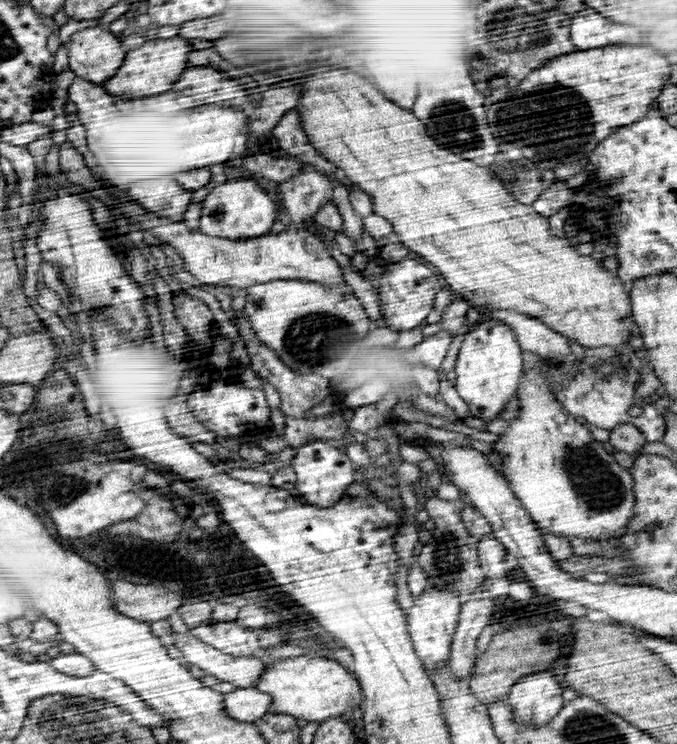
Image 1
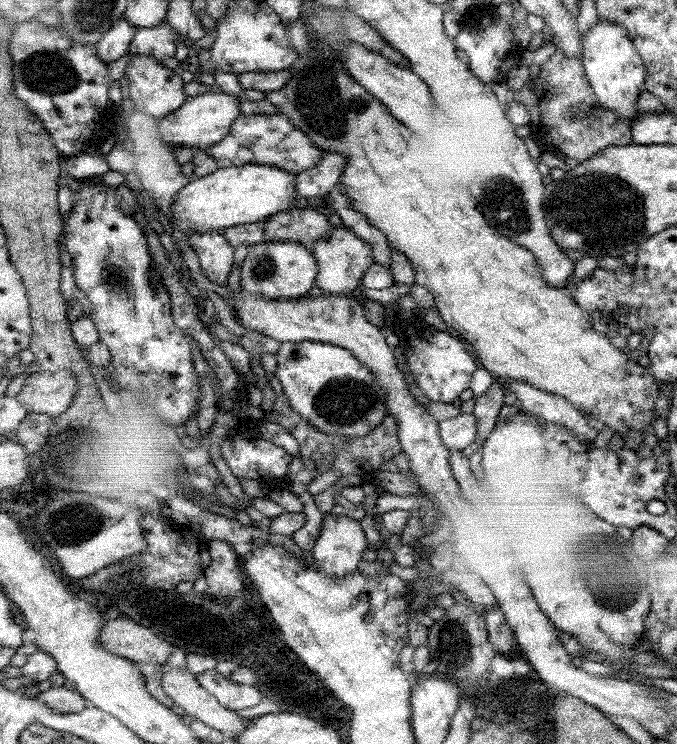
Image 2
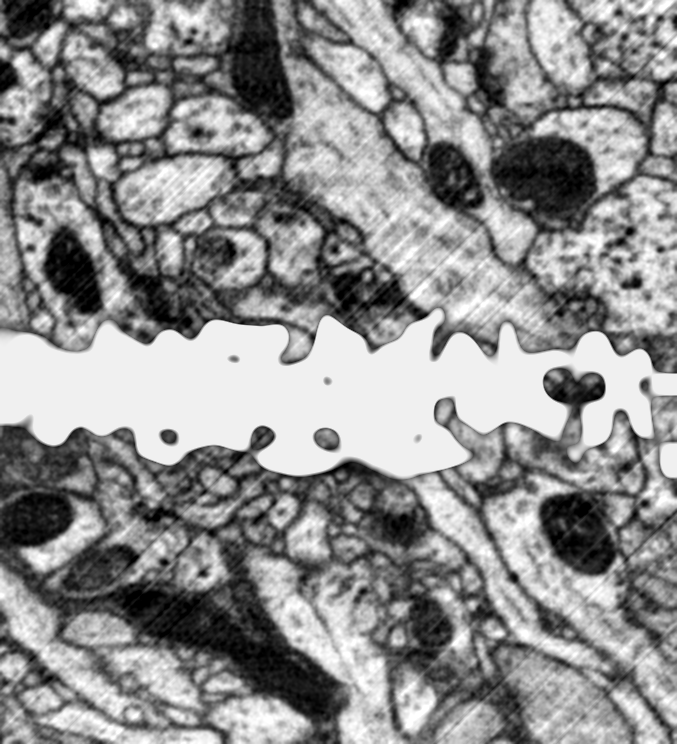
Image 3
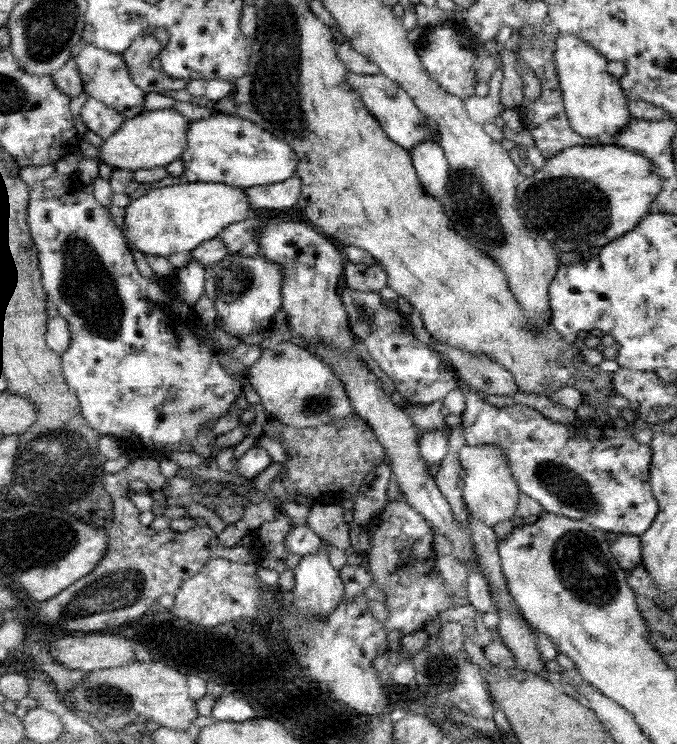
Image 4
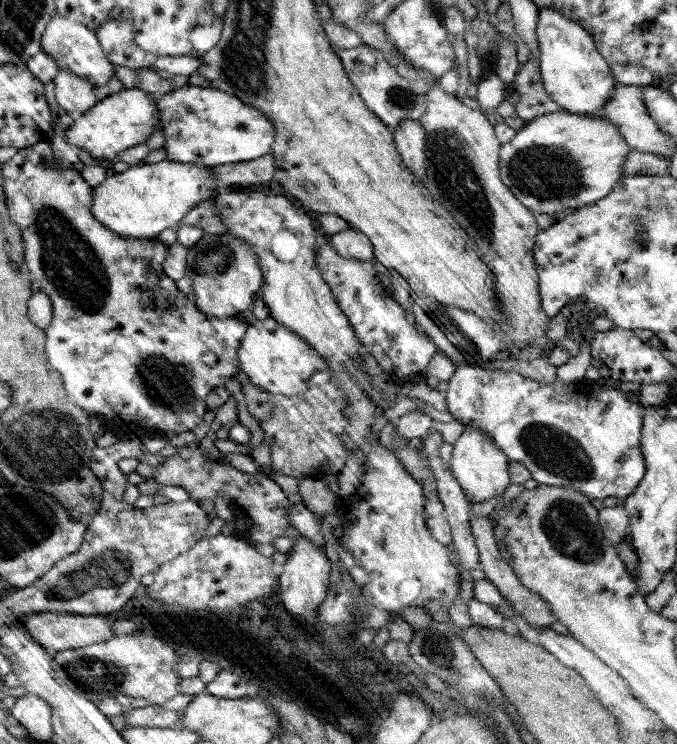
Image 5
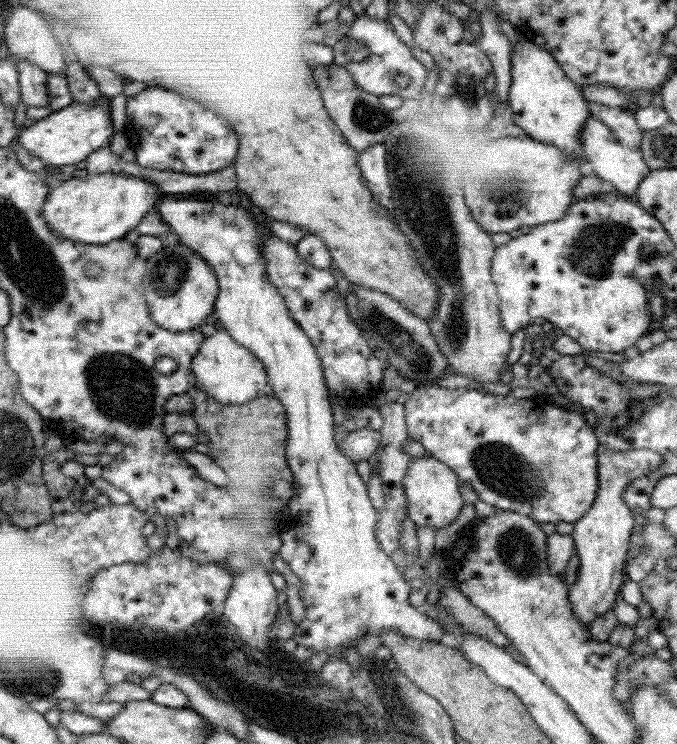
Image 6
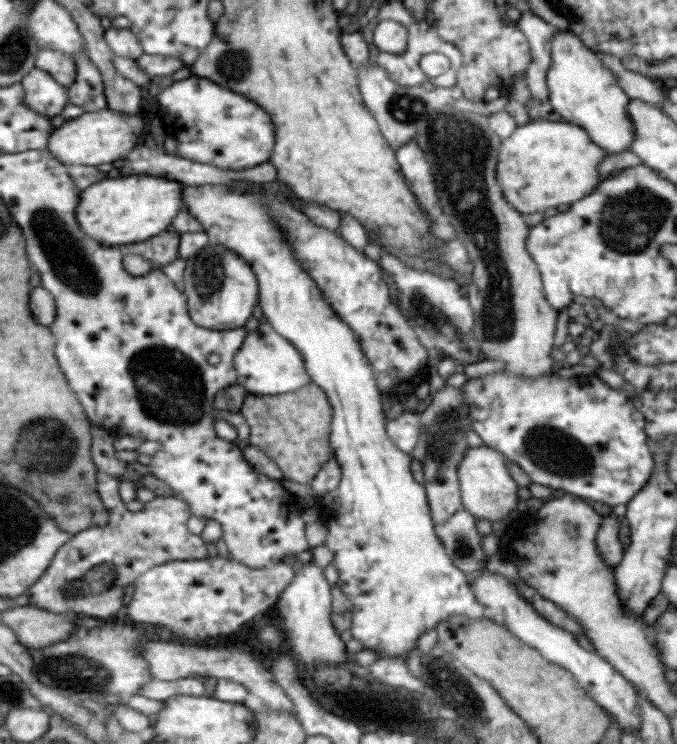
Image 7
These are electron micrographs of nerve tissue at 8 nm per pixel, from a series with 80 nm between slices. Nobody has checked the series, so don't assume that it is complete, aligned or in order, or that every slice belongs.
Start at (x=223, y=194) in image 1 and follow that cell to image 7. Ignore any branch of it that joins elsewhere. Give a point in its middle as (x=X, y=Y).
(x=220, y=288)

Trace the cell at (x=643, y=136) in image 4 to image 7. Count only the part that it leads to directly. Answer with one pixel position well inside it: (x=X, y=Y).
(x=660, y=143)

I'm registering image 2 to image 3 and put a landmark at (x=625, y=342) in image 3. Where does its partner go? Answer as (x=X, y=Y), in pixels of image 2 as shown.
(x=664, y=383)

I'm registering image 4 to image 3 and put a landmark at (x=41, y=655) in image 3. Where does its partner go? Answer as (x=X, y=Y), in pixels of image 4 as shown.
(x=48, y=675)

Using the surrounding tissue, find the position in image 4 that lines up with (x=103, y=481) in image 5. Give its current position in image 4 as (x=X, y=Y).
(x=115, y=503)

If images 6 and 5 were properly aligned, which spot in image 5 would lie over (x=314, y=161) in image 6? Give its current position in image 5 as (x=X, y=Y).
(x=351, y=149)

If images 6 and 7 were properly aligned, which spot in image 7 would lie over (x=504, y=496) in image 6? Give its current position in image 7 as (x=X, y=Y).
(x=554, y=476)

